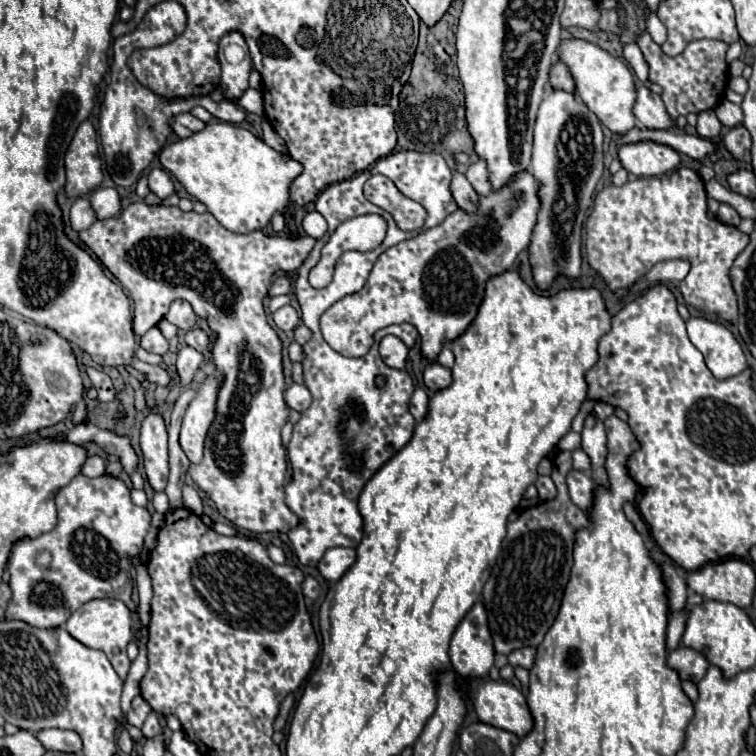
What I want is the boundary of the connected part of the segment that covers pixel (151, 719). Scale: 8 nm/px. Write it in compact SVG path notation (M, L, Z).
M151 712L151 714L147 716L147 720L145 720L145 724L143 724L141 732L143 732L143 738L153 738L155 734L163 732L163 728L161 728L161 724L159 724L159 720L157 720L157 714L155 714L155 712Z

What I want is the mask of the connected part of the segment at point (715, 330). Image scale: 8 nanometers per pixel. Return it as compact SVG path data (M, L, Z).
M695 316L687 320L687 334L695 348L705 356L715 378L723 380L735 376L747 366L743 348L727 326Z

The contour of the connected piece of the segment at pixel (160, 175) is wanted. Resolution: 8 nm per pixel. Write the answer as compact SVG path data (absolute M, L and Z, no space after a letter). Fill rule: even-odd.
M153 168L149 174L149 188L153 194L157 194L161 200L171 196L173 190L173 178L163 168Z

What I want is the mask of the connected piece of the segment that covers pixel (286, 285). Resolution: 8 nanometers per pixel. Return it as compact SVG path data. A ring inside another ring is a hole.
M283 274L279 278L275 278L275 282L271 284L267 294L269 294L269 298L273 298L279 294L289 294L289 290L291 290L291 277L288 274Z

